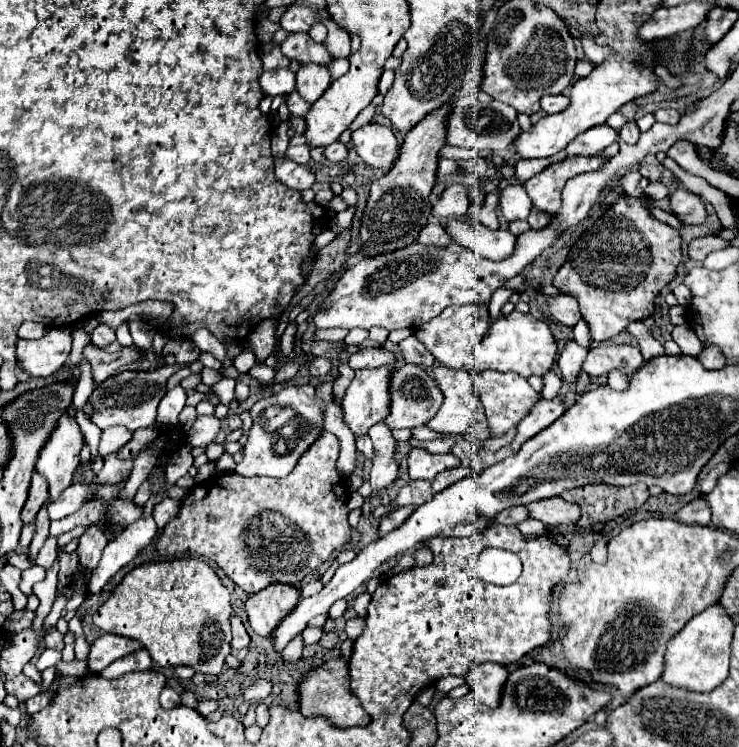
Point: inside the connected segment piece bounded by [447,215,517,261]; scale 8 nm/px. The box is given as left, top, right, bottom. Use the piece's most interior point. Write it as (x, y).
(496, 245)

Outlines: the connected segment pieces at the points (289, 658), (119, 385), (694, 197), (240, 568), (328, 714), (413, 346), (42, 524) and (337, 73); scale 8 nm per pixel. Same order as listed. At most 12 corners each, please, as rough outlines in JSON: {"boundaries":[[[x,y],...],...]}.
{"boundaries":[[[297,635],[281,653],[285,663],[301,659],[303,641]],[[179,365],[123,371],[87,401],[99,429],[155,425]],[[677,185],[671,209],[681,223],[701,225],[705,203],[697,193]],[[329,431],[283,479],[215,473],[157,541],[249,595],[351,537]],[[343,657],[307,673],[301,713],[341,729],[371,717],[349,689]],[[417,335],[399,343],[403,361],[433,365],[431,353]],[[45,507],[37,513],[35,537],[29,545],[29,561],[49,537],[49,517]],[[333,59],[327,69],[331,79],[339,79],[347,73],[347,59]]]}

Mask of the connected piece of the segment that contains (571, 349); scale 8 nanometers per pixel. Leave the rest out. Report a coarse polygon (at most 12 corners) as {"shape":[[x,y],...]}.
{"shape":[[565,339],[557,363],[563,383],[575,385],[585,347]]}

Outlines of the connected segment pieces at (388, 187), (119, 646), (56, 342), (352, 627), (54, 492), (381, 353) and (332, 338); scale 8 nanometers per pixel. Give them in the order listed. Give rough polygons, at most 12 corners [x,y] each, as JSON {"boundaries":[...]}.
{"boundaries":[[[439,107],[413,127],[371,185],[361,213],[365,257],[411,245],[431,217]],[[103,635],[89,645],[87,665],[103,671],[141,647],[135,639]],[[71,329],[17,339],[17,367],[55,373],[71,351]],[[365,618],[347,621],[345,633],[351,641],[365,631]],[[73,413],[57,421],[37,461],[51,499],[71,485],[83,433]],[[363,347],[349,357],[351,369],[393,365],[397,355],[385,347]],[[343,328],[320,329],[314,340],[342,342],[349,333]]]}

